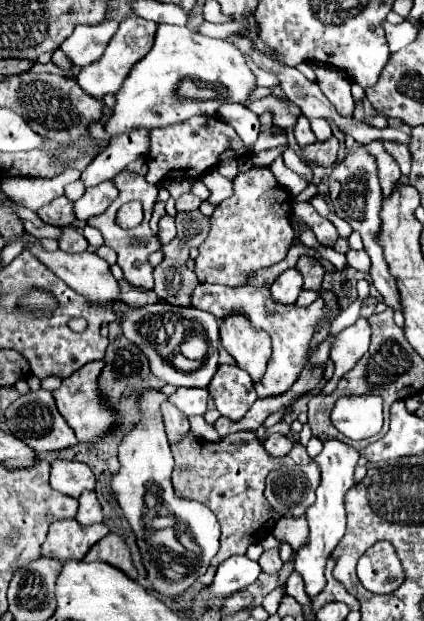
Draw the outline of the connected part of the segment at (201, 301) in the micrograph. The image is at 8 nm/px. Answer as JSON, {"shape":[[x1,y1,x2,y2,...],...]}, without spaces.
{"shape":[[199,284,193,292,193,306,209,314,215,314,215,318,225,318,231,312,245,312,253,326,261,326,265,332,269,332,273,340,273,354,267,362,267,386,255,386,259,398,285,394,297,382,305,366,305,354,309,352,309,342,315,334,315,326,321,320,323,312,321,298,317,298,309,308,297,308,295,304,289,306,275,304,271,300,269,288,255,288,255,286,227,288,219,284]]}

